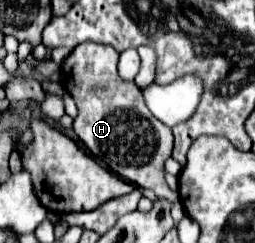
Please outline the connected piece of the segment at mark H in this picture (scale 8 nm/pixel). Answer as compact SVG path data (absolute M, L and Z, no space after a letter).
M82 43L64 59L60 67L60 81L76 101L78 117L74 119L74 131L86 149L122 179L136 187L152 189L158 197L176 203L178 193L172 193L164 179L164 163L172 153L172 131L150 115L140 91L154 81L154 49L140 47L138 53L142 57L142 67L136 75L136 83L132 83L120 79L116 71L116 49L98 43Z

